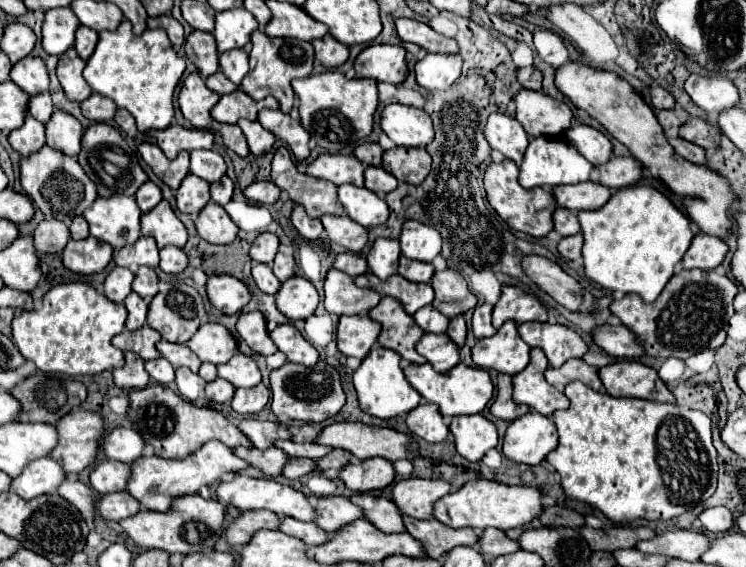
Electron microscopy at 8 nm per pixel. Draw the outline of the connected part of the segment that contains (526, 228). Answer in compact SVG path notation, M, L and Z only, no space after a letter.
M505 159L503 163L495 165L491 163L485 171L485 191L487 191L487 201L489 205L497 211L497 215L515 231L521 231L525 235L531 235L535 239L539 237L545 237L551 229L553 229L553 211L557 209L557 203L555 203L555 197L549 189L545 187L537 187L537 189L523 189L517 181L517 175L519 175L519 167Z

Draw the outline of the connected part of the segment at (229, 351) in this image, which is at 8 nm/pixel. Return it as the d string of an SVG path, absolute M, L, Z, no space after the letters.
M205 323L189 339L187 347L201 359L209 363L227 363L237 353L237 343L233 335L219 323Z

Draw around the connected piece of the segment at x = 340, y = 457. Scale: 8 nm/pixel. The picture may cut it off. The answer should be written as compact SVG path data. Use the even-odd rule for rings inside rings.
M333 449L331 453L327 453L323 459L319 459L317 461L317 469L319 471L327 471L327 469L341 469L341 467L345 467L347 463L349 463L349 453L347 451L343 451L343 449Z

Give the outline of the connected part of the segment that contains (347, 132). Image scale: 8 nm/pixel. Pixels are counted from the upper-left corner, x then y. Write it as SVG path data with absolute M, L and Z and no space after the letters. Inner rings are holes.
M325 71L295 79L293 91L299 97L301 125L329 153L337 153L349 145L357 145L371 133L373 113L377 109L377 83L373 79L347 79L339 71Z

